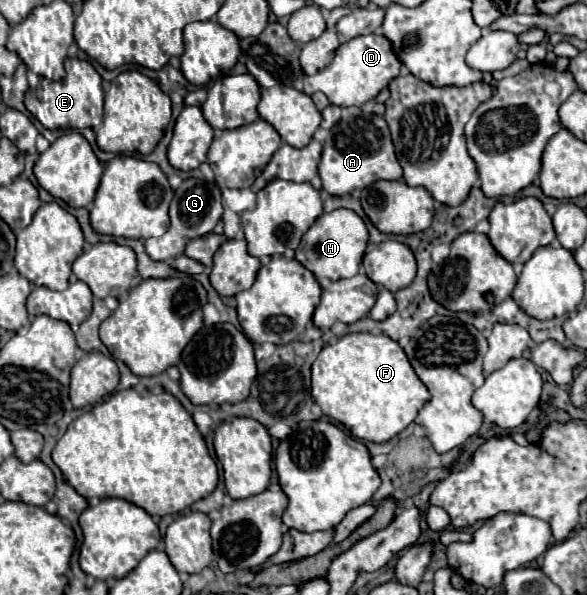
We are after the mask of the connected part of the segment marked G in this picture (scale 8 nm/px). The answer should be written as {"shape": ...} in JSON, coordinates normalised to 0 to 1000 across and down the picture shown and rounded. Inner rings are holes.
{"shape":[[[337,299],[313,303],[307,309],[307,316],[296,323],[296,336],[290,343],[290,380],[286,380],[283,393],[273,400],[252,400],[245,407],[252,430],[259,437],[273,437],[273,440],[307,430],[313,424],[313,413],[324,403],[358,393],[361,383],[371,376],[375,363],[378,363],[378,333],[375,333],[371,313],[354,309],[351,303],[337,303]]]}

